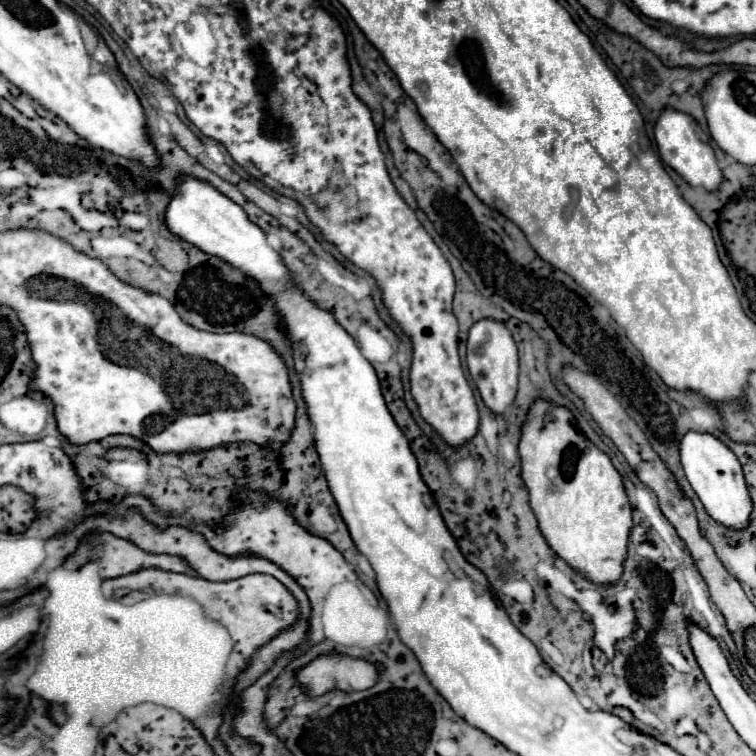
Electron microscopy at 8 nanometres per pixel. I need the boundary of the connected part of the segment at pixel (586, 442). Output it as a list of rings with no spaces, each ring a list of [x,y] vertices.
[[[544,397],[530,405],[518,447],[522,459],[522,479],[530,491],[530,505],[548,545],[558,557],[562,557],[570,567],[578,569],[592,583],[616,583],[622,575],[622,563],[626,559],[626,543],[632,527],[632,507],[622,477],[612,465],[610,457],[574,427],[572,413],[566,407],[554,405]]]

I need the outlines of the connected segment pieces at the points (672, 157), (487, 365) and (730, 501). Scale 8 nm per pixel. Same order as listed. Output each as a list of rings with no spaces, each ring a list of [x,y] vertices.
[[[672,107],[662,109],[654,125],[654,139],[662,161],[670,165],[678,175],[682,175],[686,183],[690,183],[692,187],[704,187],[706,191],[714,191],[718,187],[718,183],[722,181],[722,171],[716,165],[716,155],[710,145],[710,137],[700,131],[698,123],[690,115]]]
[[[480,319],[474,323],[468,335],[468,369],[486,407],[494,413],[504,413],[504,409],[514,401],[518,387],[518,353],[512,333],[502,321]]]
[[[688,431],[680,441],[680,461],[694,493],[700,497],[708,515],[726,527],[746,527],[750,521],[752,501],[744,483],[742,465],[738,463],[736,455],[718,437],[710,433]]]

